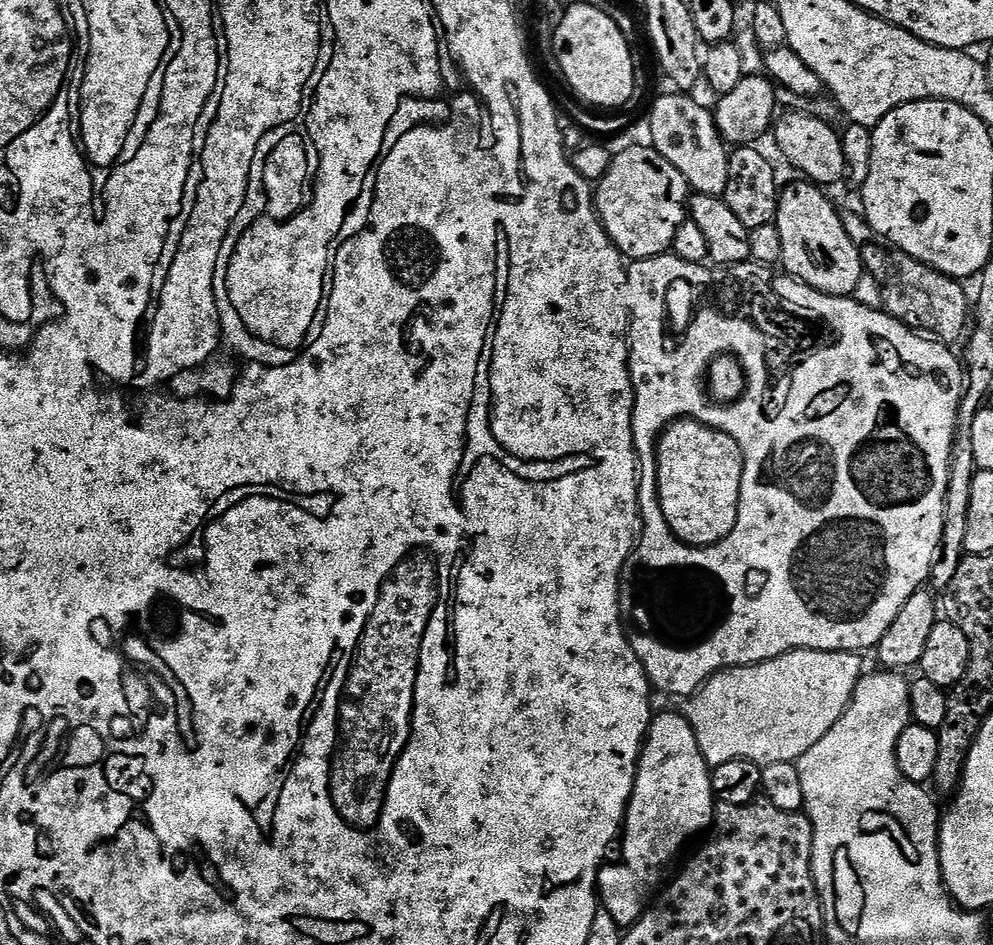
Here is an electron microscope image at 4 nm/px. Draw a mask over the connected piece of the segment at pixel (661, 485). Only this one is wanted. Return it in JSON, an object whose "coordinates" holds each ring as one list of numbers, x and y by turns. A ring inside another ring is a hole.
{"coordinates":[[676,420,669,424,656,448,656,485,663,517,676,538,692,547,708,547,728,537,737,525,744,452,734,438,706,427,696,420]]}

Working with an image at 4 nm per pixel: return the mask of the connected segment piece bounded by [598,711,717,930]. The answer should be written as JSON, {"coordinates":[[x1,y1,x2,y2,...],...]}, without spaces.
{"coordinates":[[679,711,664,712,661,716,660,713,653,715,652,724,648,727,648,734,644,738,644,746,640,749,640,762,636,765,636,781,632,791,632,801,628,803,628,814,624,818,622,829,624,849,620,852,624,861,621,864,605,863,600,870,598,881,599,903,611,914,614,922,620,924,621,929,631,928,648,911,658,889,665,883,664,871,675,862,676,855,699,832,707,833,711,829,716,806,717,801,712,795,712,773,708,763,702,758,698,738,688,719]]}

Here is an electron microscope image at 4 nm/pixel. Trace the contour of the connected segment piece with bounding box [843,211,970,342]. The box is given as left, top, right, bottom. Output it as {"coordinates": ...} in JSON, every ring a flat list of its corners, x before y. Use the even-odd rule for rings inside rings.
{"coordinates":[[845,211,843,217,846,234,850,234,850,238,859,246,860,258,864,262,867,275,874,277,882,290,883,311,895,320,900,320,907,328,931,334,944,342,958,339,963,334,964,327,966,332,970,324,970,304,968,308,968,296,964,293,965,285,961,281,934,270,898,248,879,248,876,244,868,244,874,240,874,233,859,211]]}

